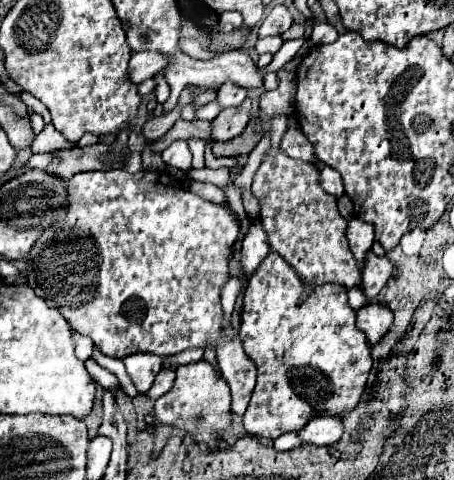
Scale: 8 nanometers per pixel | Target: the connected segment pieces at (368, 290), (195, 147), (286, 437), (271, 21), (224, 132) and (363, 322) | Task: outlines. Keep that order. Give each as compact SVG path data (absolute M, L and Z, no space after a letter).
M375 253L367 255L367 263L363 267L363 293L373 299L379 291L387 285L391 277L397 275L397 265L391 263L387 257L377 257Z
M189 139L187 143L189 143L191 153L193 153L193 169L201 169L201 167L205 167L205 163L203 163L205 141L201 141L201 139Z
M296 432L285 433L273 441L273 447L277 451L287 451L302 445Z
M275 5L259 27L259 37L283 35L291 27L291 13L285 5Z
M245 99L237 107L223 109L213 121L213 139L229 141L243 133L251 117L251 99Z
M371 303L363 307L363 311L357 311L357 327L363 329L371 345L379 343L387 335L391 325L393 325L393 311L381 303Z

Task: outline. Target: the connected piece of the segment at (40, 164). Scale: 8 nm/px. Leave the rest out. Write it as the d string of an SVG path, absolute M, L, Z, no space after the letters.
M51 153L31 155L29 161L21 167L21 173L23 173L23 171L29 171L29 169L45 169L45 167L47 167L47 159L51 159Z

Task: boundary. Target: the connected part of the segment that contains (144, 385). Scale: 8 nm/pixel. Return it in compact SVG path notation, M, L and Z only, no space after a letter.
M135 353L123 359L127 373L131 375L133 383L137 385L139 393L147 393L153 385L155 375L163 369L163 357L153 353Z

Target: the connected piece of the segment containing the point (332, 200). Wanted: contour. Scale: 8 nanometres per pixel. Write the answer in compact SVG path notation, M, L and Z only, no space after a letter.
M267 155L263 159L261 167L257 169L253 177L253 195L259 199L261 205L261 223L269 239L271 251L277 251L301 277L305 291L303 291L303 301L309 297L309 293L325 283L343 283L345 287L359 287L361 285L361 271L357 267L355 257L349 251L349 243L345 237L347 231L347 221L339 215L337 209L337 197L329 195L321 189L319 185L319 171L313 169L313 165L305 161L291 159L287 155Z

